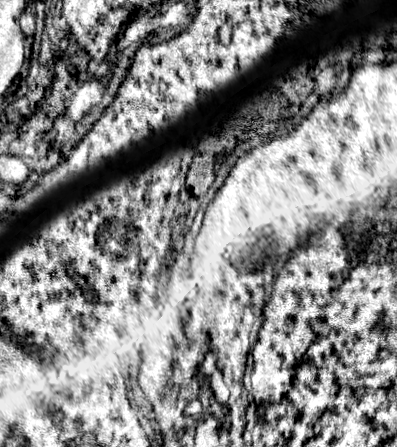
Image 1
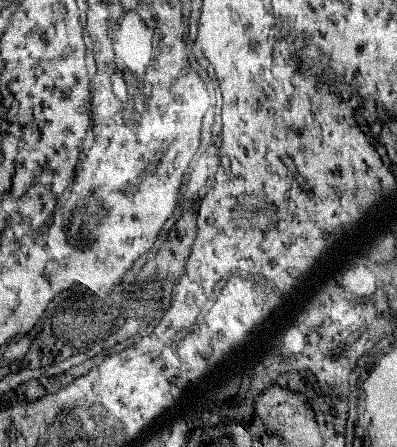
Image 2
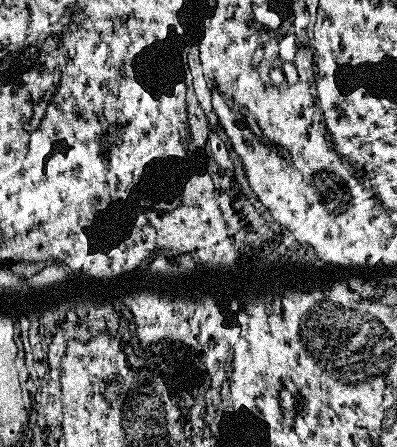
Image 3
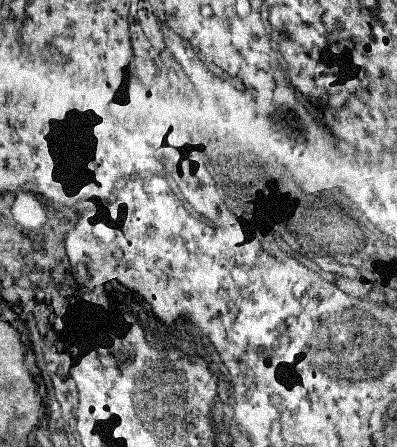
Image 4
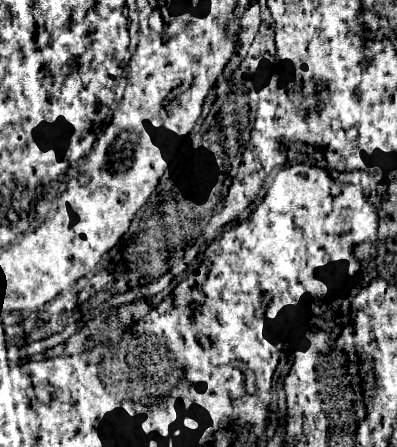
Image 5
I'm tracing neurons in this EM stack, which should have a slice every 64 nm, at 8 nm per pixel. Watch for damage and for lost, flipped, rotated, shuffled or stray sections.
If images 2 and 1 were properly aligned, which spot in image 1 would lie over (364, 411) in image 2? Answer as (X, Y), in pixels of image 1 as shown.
(18, 43)

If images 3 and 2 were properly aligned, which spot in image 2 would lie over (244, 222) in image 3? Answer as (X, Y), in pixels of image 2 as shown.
(177, 240)

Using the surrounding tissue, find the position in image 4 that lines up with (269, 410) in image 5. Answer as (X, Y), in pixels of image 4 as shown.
(238, 404)

